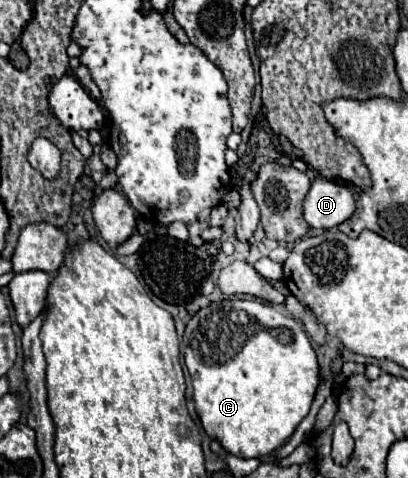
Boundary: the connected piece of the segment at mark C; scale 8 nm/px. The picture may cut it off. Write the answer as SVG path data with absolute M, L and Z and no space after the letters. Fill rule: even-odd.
M222 300L194 314L184 332L184 364L192 378L194 406L202 428L238 458L258 458L280 448L310 412L318 388L318 360L304 324L274 304L258 300Z

